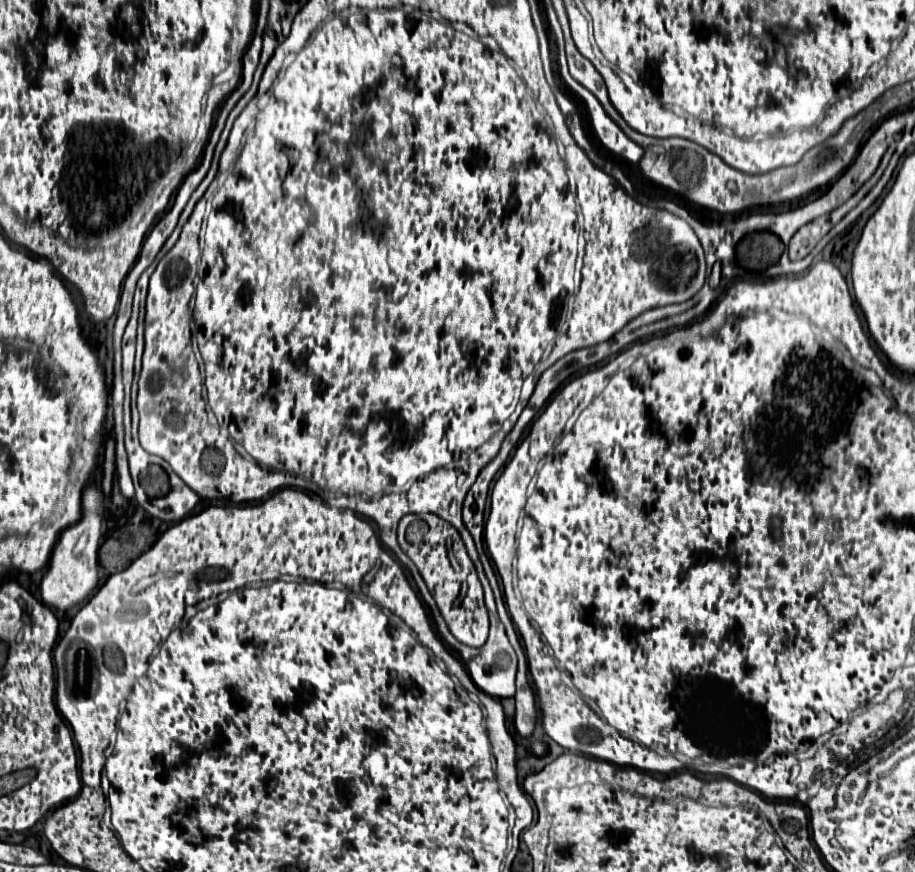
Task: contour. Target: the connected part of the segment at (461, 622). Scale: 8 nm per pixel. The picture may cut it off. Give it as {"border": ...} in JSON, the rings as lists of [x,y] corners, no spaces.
{"border":[[[477,573],[475,574],[475,586],[468,586],[468,592],[466,592],[466,596],[462,598],[460,606],[454,608],[450,616],[444,616],[446,622],[448,622],[450,632],[452,632],[452,634],[462,642],[462,644],[472,646],[472,648],[482,646],[482,644],[486,642],[486,638],[488,638],[488,610],[486,610],[486,606],[484,606],[482,585],[478,579]]]}

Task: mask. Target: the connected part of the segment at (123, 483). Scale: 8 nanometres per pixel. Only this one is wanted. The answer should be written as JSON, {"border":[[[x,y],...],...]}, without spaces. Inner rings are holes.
{"border":[[[118,436],[116,442],[116,474],[118,474],[118,482],[120,482],[120,490],[126,498],[134,496],[134,486],[132,486],[132,478],[128,472],[128,460],[126,460],[126,450],[124,450],[124,438]]]}

